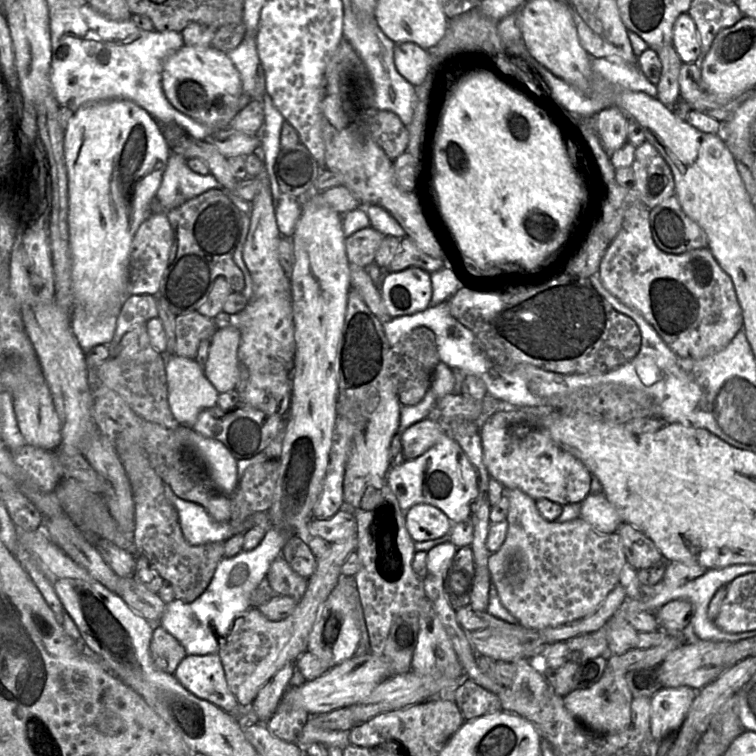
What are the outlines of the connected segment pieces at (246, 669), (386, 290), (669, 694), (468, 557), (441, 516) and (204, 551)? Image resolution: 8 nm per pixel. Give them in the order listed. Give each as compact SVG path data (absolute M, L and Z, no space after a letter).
M357 536L329 545L325 555L317 560L316 568L308 580L308 588L304 597L299 601L295 611L284 620L271 621L258 608L250 607L232 624L229 634L222 640L218 651L227 681L232 694L242 708L249 707L262 687L286 664L296 662L307 651L308 638L319 607L325 602L334 589L341 575L341 566L347 556L357 547Z
M417 267L386 272L380 294L390 318L421 312L431 303L430 273Z
M686 686L661 687L650 698L650 731L655 740L675 734L682 726L697 691Z
M471 546L459 548L443 582L448 600L456 612L470 603L474 575L475 563Z
M417 504L405 514L406 527L414 542L440 538L452 529L453 523L439 508L430 504Z
M150 466L144 481L132 489L135 502L136 549L158 571L162 579L172 586L175 598L186 603L193 602L207 588L215 569L224 555L225 542L191 545L184 538L179 515L165 494L163 481Z

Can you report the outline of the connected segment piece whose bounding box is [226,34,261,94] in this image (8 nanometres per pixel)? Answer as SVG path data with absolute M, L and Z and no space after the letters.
M246 34L237 48L226 53L240 74L244 94L256 87L256 75L261 64L257 51L256 36Z

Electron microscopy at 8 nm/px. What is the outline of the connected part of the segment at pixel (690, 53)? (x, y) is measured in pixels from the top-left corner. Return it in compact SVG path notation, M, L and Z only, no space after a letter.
M686 12L678 16L673 28L673 46L683 63L701 61L700 38L696 24Z

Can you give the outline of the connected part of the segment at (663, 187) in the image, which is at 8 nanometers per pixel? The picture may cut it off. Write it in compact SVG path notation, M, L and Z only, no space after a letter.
M648 141L635 151L631 166L640 201L652 209L675 195L675 182L670 167Z

